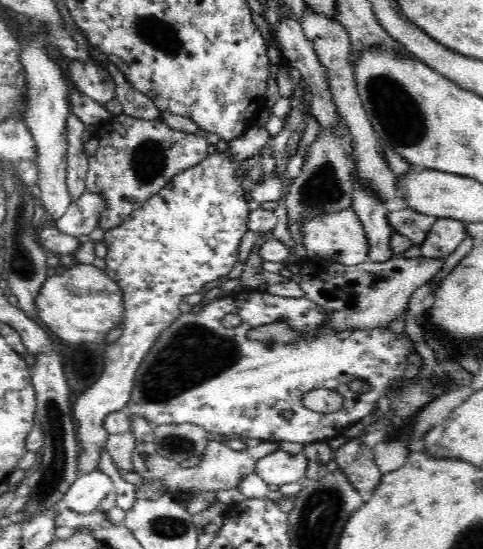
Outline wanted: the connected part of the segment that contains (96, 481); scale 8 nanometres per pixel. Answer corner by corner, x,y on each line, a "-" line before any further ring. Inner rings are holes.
102,471
80,475
66,492
61,505
78,515
94,513
106,496
115,492
113,480

